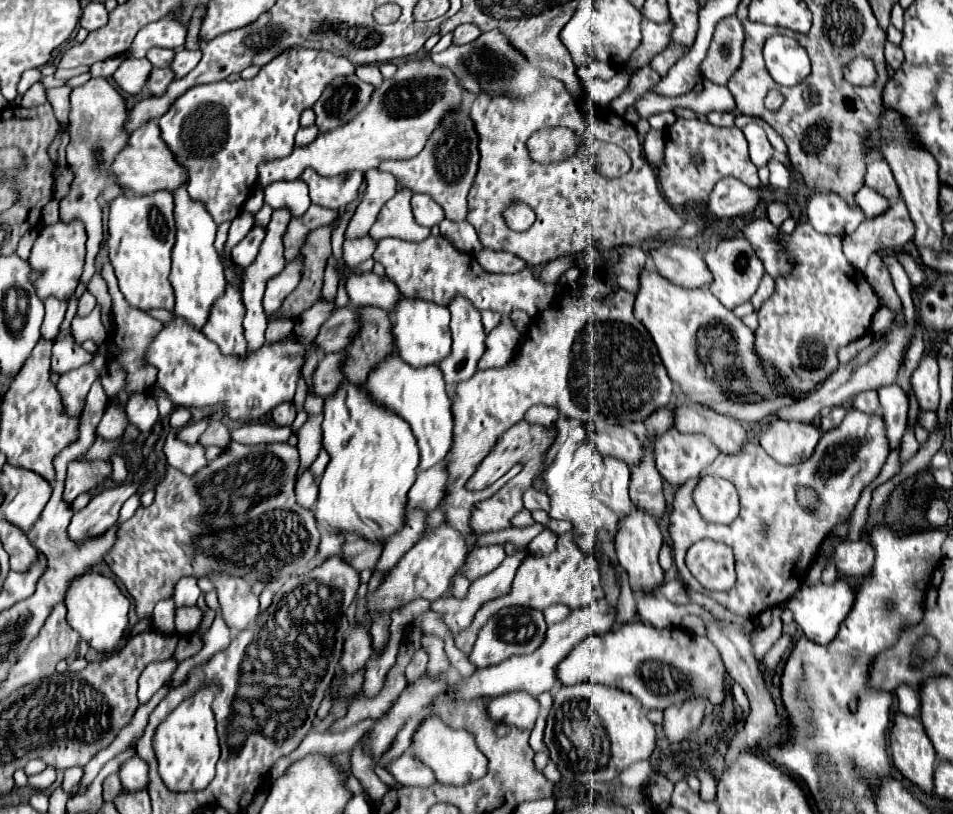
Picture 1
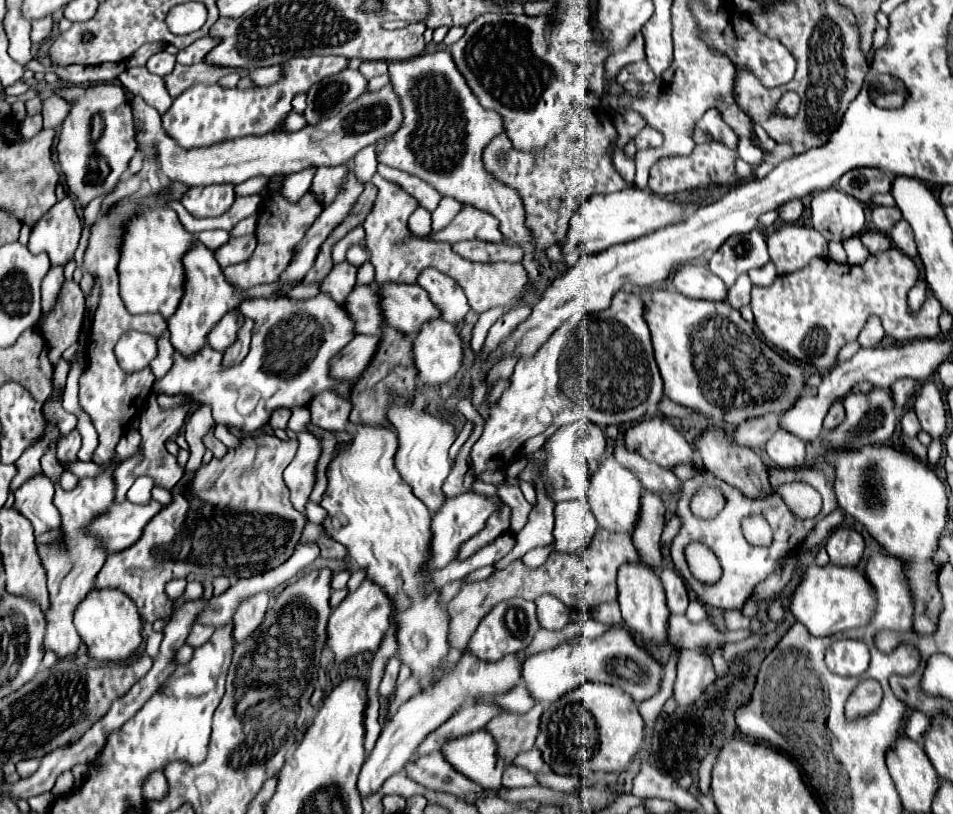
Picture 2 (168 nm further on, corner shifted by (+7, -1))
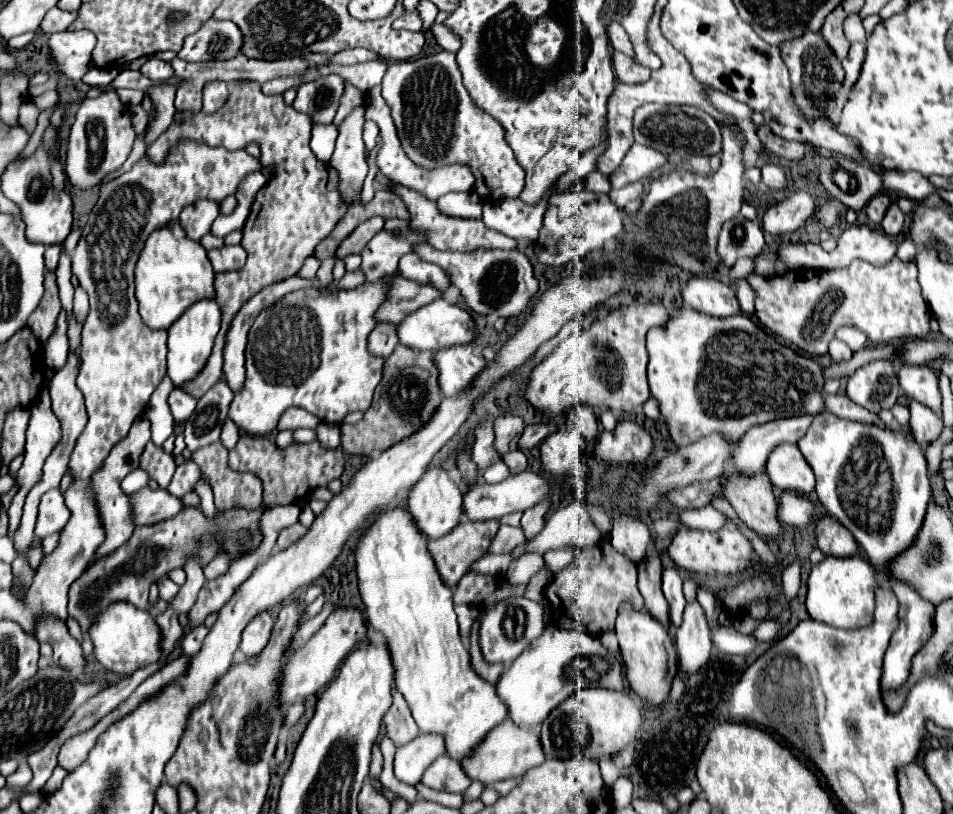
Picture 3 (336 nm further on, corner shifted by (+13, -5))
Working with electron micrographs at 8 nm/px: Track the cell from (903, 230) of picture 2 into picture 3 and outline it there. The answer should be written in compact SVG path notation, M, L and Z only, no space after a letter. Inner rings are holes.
M891 202L887 214L885 214L883 222L881 222L881 228L885 230L887 236L899 236L903 232L903 224L905 224L903 220L905 220L903 212L899 210L899 206L895 202Z

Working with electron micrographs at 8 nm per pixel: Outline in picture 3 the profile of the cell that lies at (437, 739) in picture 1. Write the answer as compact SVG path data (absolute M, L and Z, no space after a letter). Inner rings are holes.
M511 720L501 722L497 728L493 728L475 748L469 756L465 756L461 760L461 768L465 770L465 774L471 780L479 780L483 784L493 784L497 780L505 780L505 778L513 778L513 776L521 776L525 770L543 764L545 762L545 754L541 752L541 744L535 732L519 728L517 724L513 724Z

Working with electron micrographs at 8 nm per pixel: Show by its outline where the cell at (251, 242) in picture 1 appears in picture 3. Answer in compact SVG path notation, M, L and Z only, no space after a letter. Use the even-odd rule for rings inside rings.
M223 246L219 250L209 250L207 254L215 272L241 270L247 258L247 252L243 250L243 246Z

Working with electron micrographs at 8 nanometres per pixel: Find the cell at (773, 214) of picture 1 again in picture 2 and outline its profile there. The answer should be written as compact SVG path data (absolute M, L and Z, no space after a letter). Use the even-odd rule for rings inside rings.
M791 200L791 202L785 202L777 212L779 212L779 218L781 218L783 222L793 224L793 222L797 222L797 220L801 218L803 210L805 210L805 206L803 206L801 200Z

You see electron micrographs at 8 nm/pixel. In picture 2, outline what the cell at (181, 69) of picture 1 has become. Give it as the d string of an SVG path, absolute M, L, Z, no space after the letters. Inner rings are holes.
M207 34L203 38L195 40L191 46L179 50L177 62L179 64L199 64L201 60L205 60L207 52L211 52L211 48L215 48L215 44L219 44L219 38L213 38Z

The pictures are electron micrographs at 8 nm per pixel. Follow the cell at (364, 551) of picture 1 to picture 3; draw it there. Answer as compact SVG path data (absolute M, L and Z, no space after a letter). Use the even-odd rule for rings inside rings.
M293 524L293 526L289 526L289 528L285 528L283 532L281 532L281 536L277 538L277 548L279 550L285 550L285 548L289 548L291 544L295 544L297 540L301 540L303 536L305 536L305 532L307 532L307 528L303 526L303 524Z

